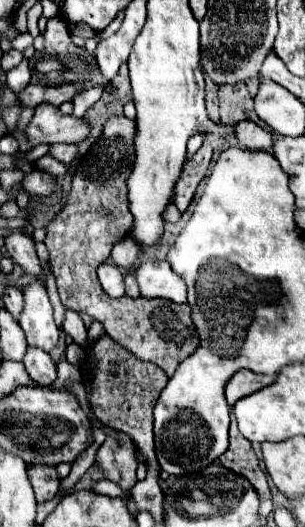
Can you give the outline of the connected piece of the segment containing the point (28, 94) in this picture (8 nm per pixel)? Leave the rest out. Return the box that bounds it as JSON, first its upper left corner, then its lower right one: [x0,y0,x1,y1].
[18,17,110,109]

